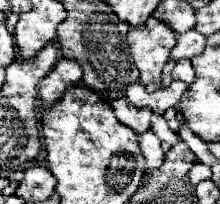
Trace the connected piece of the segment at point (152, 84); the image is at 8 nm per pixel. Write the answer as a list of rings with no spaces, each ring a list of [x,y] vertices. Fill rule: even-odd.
[[[153,16],[145,22],[143,30],[129,30],[127,42],[131,56],[139,70],[139,82],[147,88],[147,92],[155,92],[161,86],[161,70],[169,60],[175,38],[173,30]]]

